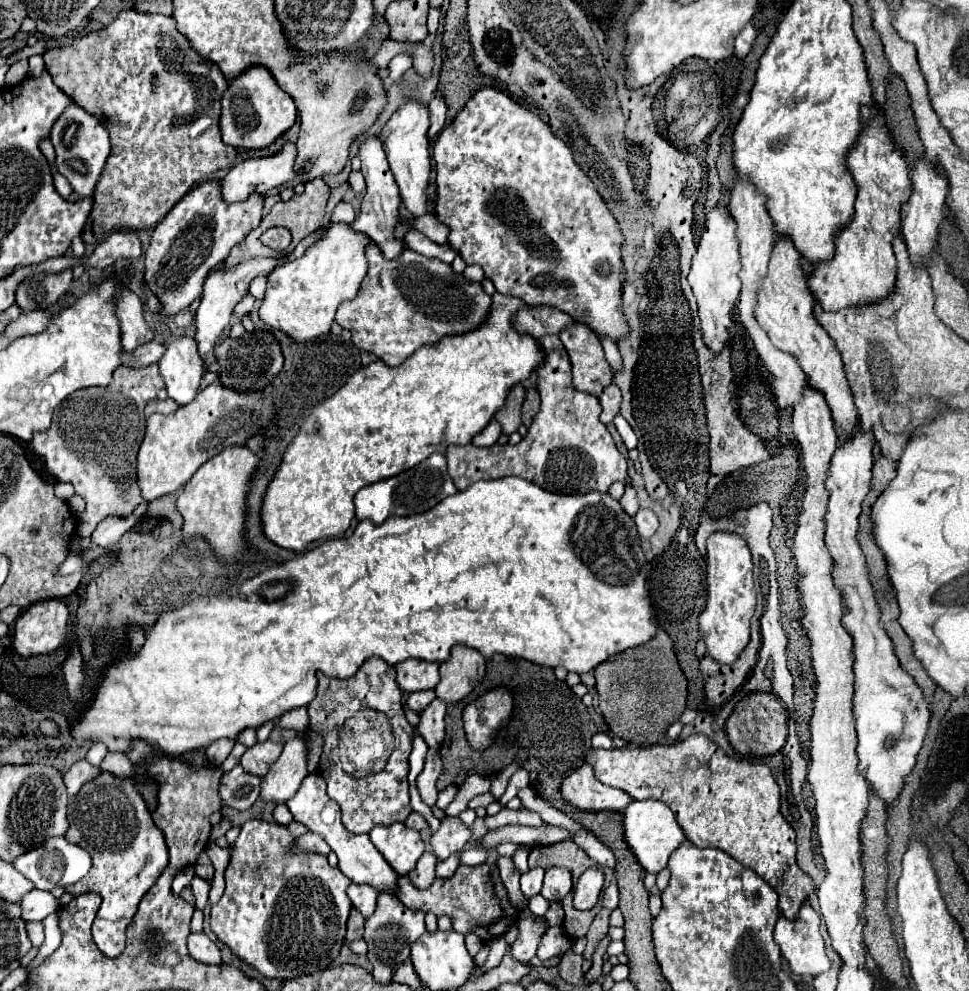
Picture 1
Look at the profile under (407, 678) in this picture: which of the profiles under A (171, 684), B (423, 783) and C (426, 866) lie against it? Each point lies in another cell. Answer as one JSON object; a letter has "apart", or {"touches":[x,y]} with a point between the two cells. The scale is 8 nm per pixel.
{"A":{"touches":[416,658]},"B":"apart","C":"apart"}

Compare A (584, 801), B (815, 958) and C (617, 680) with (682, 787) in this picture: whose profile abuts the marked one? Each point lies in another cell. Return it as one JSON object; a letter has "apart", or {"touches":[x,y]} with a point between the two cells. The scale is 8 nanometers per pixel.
{"A":{"touches":[607,784]},"B":{"touches":[796,915]},"C":{"touches":[646,745]}}

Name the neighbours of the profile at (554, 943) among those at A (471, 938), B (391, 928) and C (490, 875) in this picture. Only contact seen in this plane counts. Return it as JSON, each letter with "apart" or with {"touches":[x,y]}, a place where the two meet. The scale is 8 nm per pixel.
{"A":"apart","B":"apart","C":"apart"}

